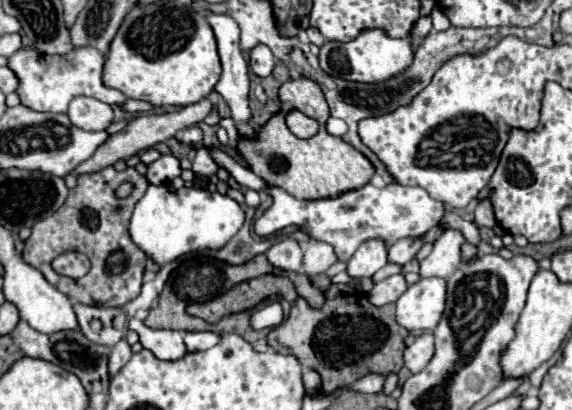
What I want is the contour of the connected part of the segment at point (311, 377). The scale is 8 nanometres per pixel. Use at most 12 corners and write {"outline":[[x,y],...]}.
{"outline":[[306,368],[302,374],[306,394],[318,394],[320,376]]}

